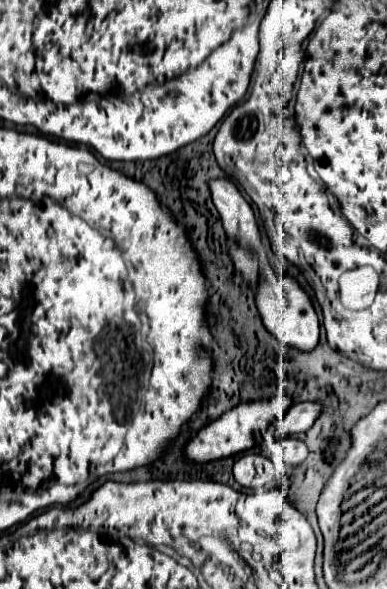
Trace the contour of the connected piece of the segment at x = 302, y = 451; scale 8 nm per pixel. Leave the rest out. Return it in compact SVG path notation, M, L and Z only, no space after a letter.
M285 437L285 441L283 441L283 449L285 449L287 463L289 463L291 467L301 465L301 463L307 459L307 445L305 445L301 439Z

